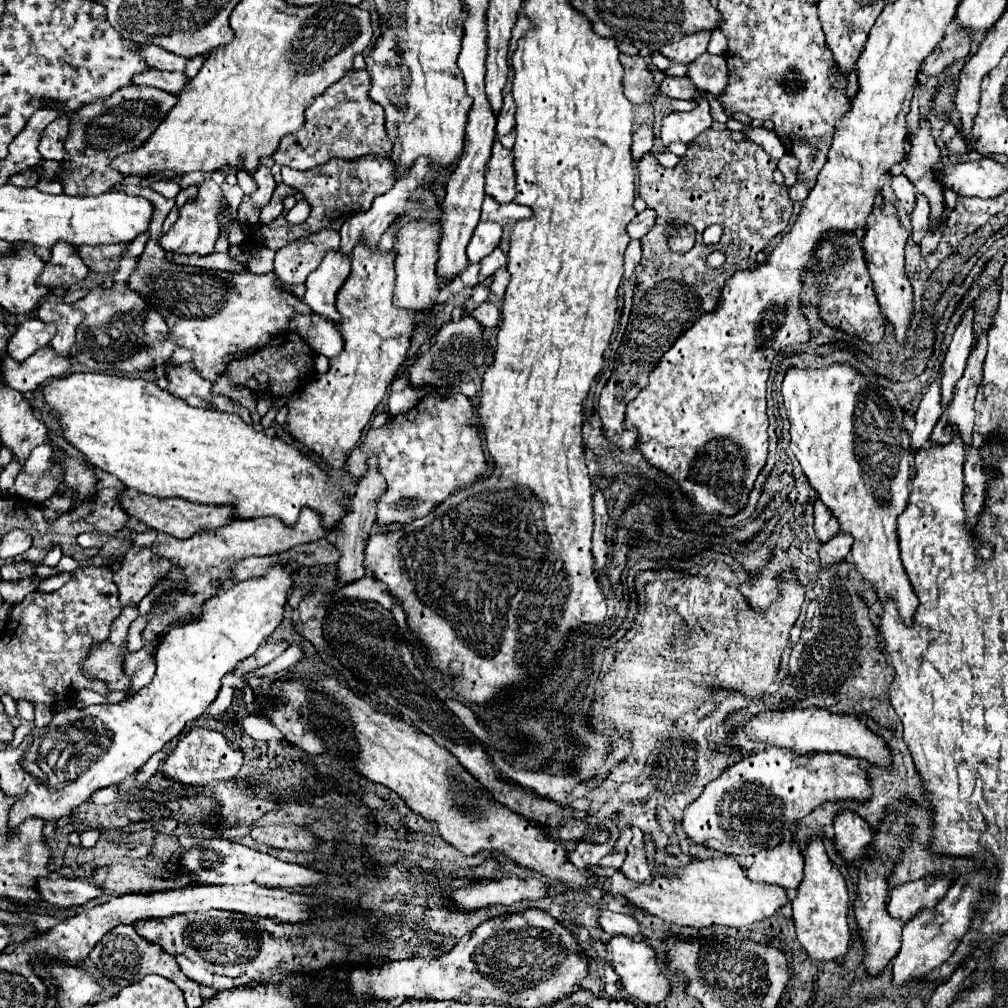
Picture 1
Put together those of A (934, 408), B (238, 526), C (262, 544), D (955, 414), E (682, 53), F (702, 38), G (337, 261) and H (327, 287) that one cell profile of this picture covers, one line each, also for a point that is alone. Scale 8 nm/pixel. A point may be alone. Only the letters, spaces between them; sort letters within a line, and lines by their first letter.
A
B C
D
E F
G H

